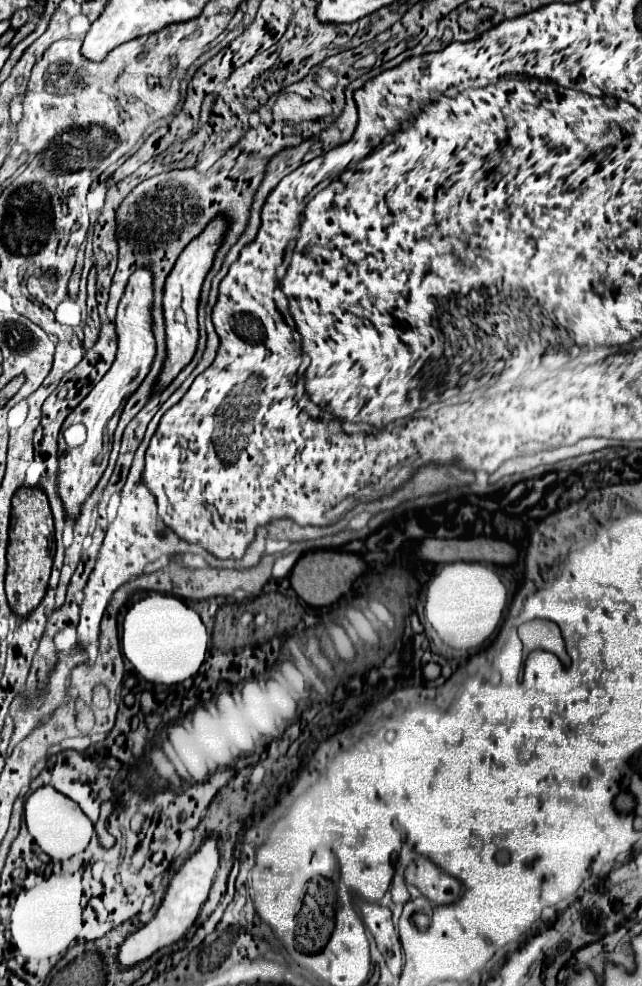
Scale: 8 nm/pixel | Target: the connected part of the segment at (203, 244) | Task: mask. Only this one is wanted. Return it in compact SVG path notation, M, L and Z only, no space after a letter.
M216 221L214 225L210 225L210 229L204 229L204 233L200 237L196 237L184 249L184 253L178 257L174 269L166 277L164 299L162 299L164 323L166 323L166 359L164 359L164 365L162 365L162 371L158 375L152 395L164 391L178 377L178 373L192 361L192 357L196 353L196 345L198 345L198 313L196 313L196 309L198 309L200 287L202 287L202 281L204 281L208 269L212 267L214 253L222 241L224 229L226 229L226 225L222 225L222 221Z

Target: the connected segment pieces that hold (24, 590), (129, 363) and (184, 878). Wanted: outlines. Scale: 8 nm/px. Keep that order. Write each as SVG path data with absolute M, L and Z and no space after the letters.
M20 487L12 497L12 523L8 541L8 571L6 597L12 613L24 621L42 601L48 589L50 569L54 559L54 523L46 495L38 487Z
M138 269L128 285L126 293L118 305L118 315L116 315L116 333L118 333L118 353L116 361L110 367L110 371L102 377L100 383L86 395L86 399L80 401L80 405L66 417L62 431L68 429L72 423L82 423L88 431L86 443L70 449L64 443L64 437L60 433L58 439L58 495L64 503L66 519L76 521L80 517L84 501L90 497L94 487L98 485L100 477L106 471L108 465L108 455L112 449L112 435L118 425L118 417L128 401L128 397L136 391L136 387L144 381L144 377L150 371L154 353L156 353L156 341L152 335L152 317L150 317L150 301L152 301L152 277L148 269Z
M208 839L204 841L204 845L200 847L200 851L196 855L192 855L184 867L176 873L176 879L170 881L170 887L164 895L164 901L156 913L156 917L146 923L144 927L140 927L138 931L134 931L132 935L128 935L128 939L120 945L118 951L118 961L122 963L122 967L132 967L140 961L144 961L146 957L150 957L152 953L156 953L158 949L176 943L178 939L182 939L186 935L186 931L192 927L192 923L196 921L200 907L204 905L208 891L212 887L212 879L216 875L218 869L218 847L216 847L216 839Z

